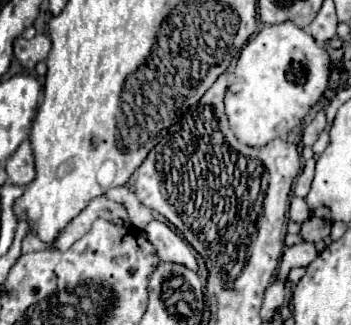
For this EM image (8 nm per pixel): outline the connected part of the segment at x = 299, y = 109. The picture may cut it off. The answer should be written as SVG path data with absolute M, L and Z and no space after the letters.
M284 21L278 25L266 25L256 37L252 37L244 45L234 69L234 81L226 91L224 103L232 131L238 135L242 143L254 147L266 145L276 137L286 137L296 125L302 123L310 107L322 97L324 89L328 87L330 69L332 69L330 53L324 47L320 47L314 41L314 37L304 29L300 29L296 23Z

